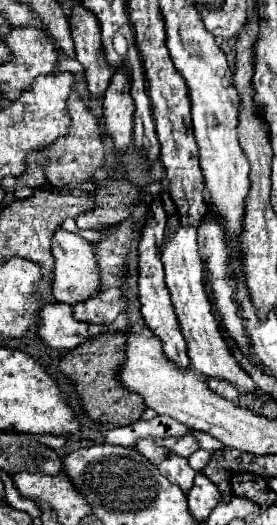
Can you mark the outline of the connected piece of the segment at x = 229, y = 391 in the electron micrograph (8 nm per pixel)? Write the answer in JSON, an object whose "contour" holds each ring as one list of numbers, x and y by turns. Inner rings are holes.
{"contour":[[209,378,207,384,209,384,209,388,211,388,213,392,225,396,227,400,235,400,235,398,239,398,239,390,237,390,233,384,229,384,229,382,221,380,221,378]]}

